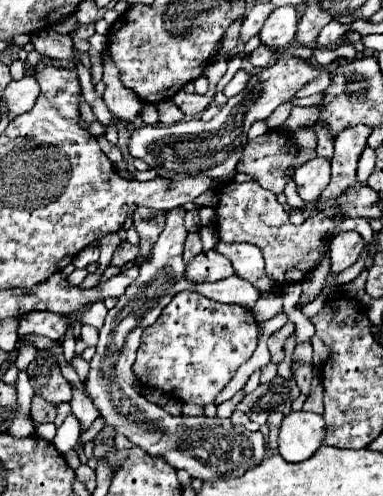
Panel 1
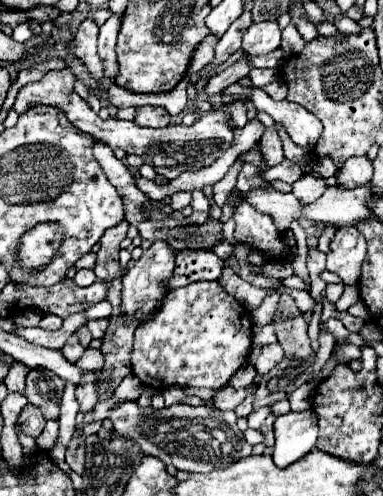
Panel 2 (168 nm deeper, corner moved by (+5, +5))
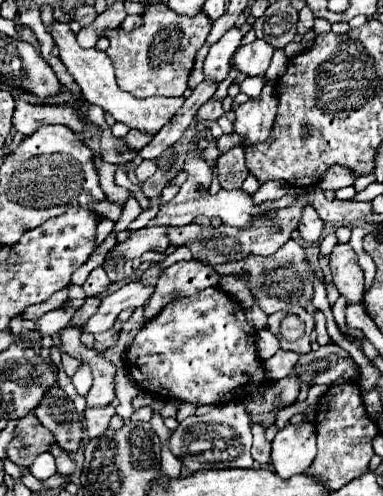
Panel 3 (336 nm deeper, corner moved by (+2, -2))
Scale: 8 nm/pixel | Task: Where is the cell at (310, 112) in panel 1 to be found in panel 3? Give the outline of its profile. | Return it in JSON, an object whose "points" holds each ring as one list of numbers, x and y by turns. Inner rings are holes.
{"points":[[265,85,259,97,239,105,235,119,235,133,243,139,243,147,265,141,277,115,278,99,273,85]]}

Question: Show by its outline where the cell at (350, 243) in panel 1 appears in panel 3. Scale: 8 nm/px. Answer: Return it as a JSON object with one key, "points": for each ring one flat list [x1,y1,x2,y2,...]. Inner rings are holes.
{"points":[[349,243,337,245,331,253,333,283,349,303,363,301,363,269,357,263,357,255]]}

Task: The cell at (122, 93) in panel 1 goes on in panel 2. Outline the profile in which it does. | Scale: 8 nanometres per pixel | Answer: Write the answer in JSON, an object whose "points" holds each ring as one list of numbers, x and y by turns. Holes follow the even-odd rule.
{"points":[[112,14,104,26,100,26,98,34,98,56,104,64,104,74,112,82,118,76,118,58,116,58,116,36,118,36,118,24,122,14]]}

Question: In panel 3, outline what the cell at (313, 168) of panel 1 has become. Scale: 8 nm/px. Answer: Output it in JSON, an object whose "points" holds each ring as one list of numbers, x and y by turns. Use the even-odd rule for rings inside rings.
{"points":[[305,207,301,223,299,223,299,235,301,235,301,239,307,241,307,243,317,243,319,237,321,237,323,225,325,223,321,221,321,217,311,207]]}

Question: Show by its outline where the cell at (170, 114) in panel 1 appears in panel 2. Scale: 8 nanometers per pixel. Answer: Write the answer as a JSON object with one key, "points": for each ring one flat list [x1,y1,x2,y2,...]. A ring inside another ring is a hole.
{"points":[[142,106,142,108,138,108,134,122,140,124,140,126,162,128,162,126,170,124,170,114,162,106]]}

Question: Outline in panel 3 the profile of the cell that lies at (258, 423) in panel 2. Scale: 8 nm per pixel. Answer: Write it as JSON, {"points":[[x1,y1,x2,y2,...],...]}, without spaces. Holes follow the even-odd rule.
{"points":[[253,425,253,459,257,463,267,463,271,459,271,443,265,439,265,429,261,425]]}

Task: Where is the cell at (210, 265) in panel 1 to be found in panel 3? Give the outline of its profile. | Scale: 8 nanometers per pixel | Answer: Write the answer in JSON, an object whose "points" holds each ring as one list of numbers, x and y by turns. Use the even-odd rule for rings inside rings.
{"points":[[179,261,161,273,157,291,145,305,145,317,153,319,173,299,173,295,189,297,201,289,215,287,217,283,219,275,213,275,211,267,201,265,199,261]]}

